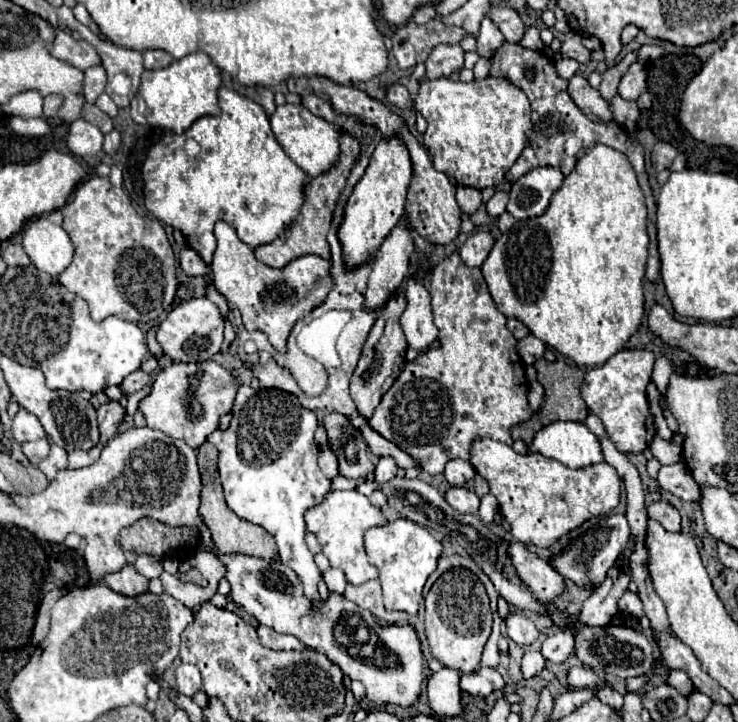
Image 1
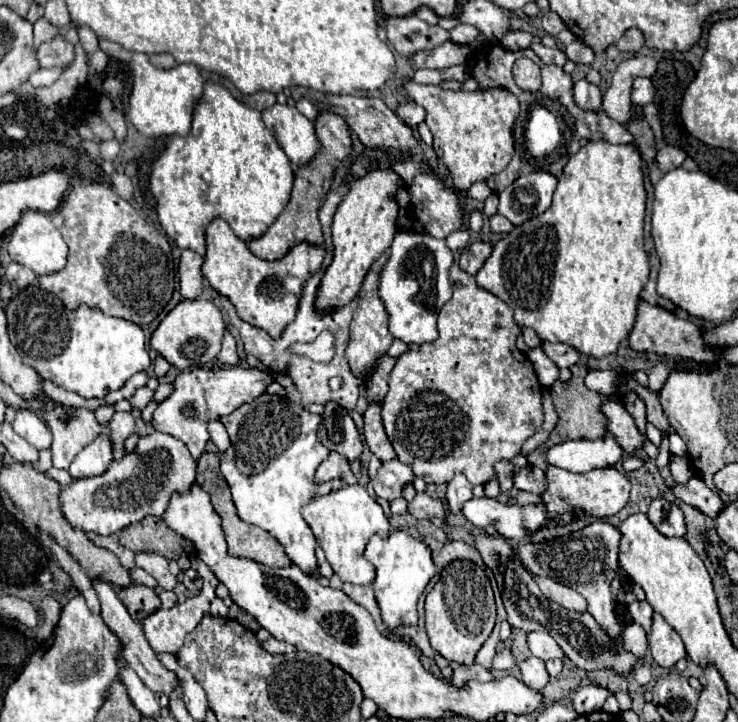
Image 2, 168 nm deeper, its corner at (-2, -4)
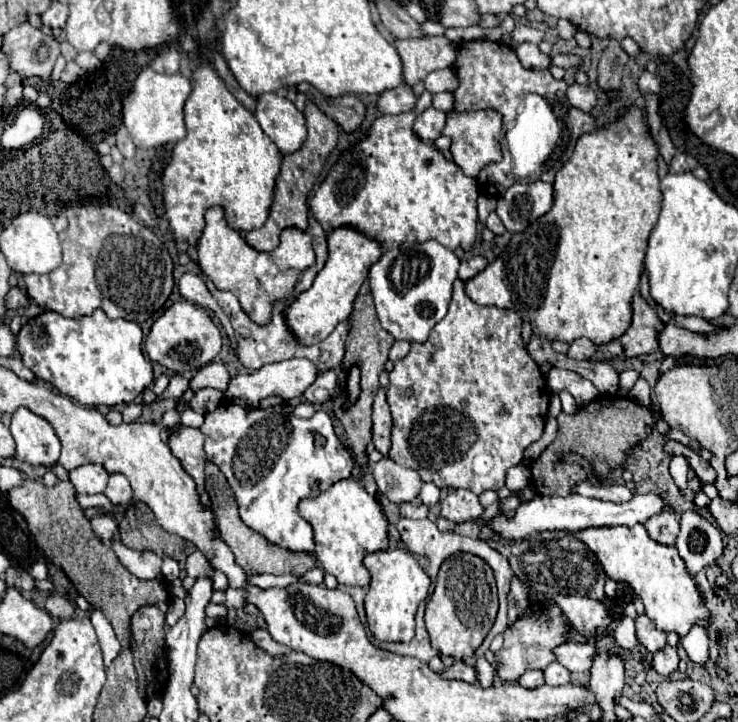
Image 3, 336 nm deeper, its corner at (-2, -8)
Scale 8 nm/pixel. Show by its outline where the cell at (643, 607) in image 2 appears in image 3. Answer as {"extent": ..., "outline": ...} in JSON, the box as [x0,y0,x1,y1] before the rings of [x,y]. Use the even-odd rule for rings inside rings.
{"extent":[635,614,667,654],"outline":[[[645,614],[637,616],[635,618],[635,624],[637,624],[637,638],[639,638],[639,642],[651,654],[655,654],[659,648],[663,648],[663,644],[667,644],[667,634],[665,632],[659,632],[655,628],[655,622],[649,616],[645,616]]]}

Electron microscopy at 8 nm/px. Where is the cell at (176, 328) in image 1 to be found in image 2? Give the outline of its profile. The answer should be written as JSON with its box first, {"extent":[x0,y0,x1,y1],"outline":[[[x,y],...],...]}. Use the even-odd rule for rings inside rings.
{"extent":[151,300,225,370],"outline":[[[183,300],[179,302],[157,326],[151,334],[151,350],[161,354],[171,366],[179,370],[187,370],[193,366],[205,366],[215,360],[221,350],[225,334],[225,324],[219,308],[209,300]]]}

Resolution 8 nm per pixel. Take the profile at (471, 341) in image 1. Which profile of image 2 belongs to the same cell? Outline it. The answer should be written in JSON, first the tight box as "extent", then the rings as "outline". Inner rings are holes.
{"extent":[381,262,543,486],"outline":[[[457,262],[451,268],[451,286],[453,298],[437,314],[439,338],[421,344],[417,352],[407,350],[397,358],[395,368],[389,374],[389,392],[381,404],[381,418],[397,458],[403,464],[409,464],[415,476],[423,478],[427,484],[447,484],[461,472],[473,486],[477,486],[493,480],[493,464],[521,454],[523,442],[541,428],[543,388],[533,364],[515,346],[521,330],[513,320],[511,308],[491,292],[481,290],[475,284],[475,278],[463,272]]]}

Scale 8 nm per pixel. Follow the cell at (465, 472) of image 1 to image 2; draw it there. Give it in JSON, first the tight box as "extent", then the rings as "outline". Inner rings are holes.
{"extent":[447,474,473,514],"outline":[[[457,474],[449,484],[447,484],[447,506],[453,514],[461,512],[463,504],[467,500],[473,498],[473,486],[471,482],[463,476],[463,474]]]}

